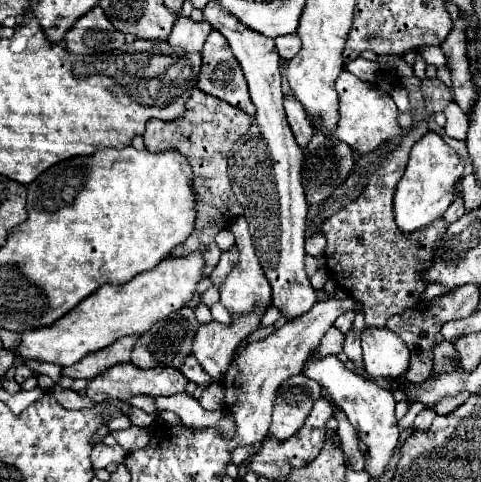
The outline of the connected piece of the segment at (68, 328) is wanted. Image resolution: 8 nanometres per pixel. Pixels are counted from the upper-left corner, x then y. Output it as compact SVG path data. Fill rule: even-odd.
M190 253L180 259L166 257L154 269L136 275L124 285L102 285L52 327L22 333L22 343L16 349L16 355L66 367L126 335L142 335L150 331L156 321L182 309L194 297L198 283L204 279L204 267L206 259L200 253Z

